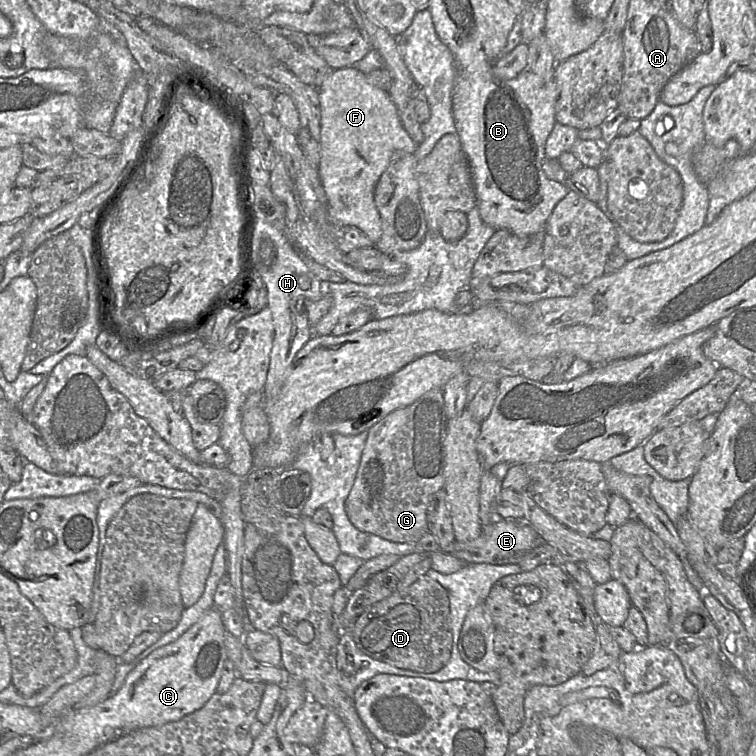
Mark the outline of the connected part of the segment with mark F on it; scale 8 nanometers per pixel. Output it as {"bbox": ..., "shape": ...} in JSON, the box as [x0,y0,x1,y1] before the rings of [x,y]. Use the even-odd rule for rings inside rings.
{"bbox":[318,68,419,243],"shape":[[[356,68],[334,69],[318,87],[321,111],[320,162],[318,173],[323,186],[327,214],[338,225],[355,226],[362,230],[373,243],[380,239],[381,218],[374,201],[374,190],[381,175],[388,168],[397,150],[415,153],[419,144],[409,136],[401,122],[398,108],[389,92],[371,84],[366,75]]]}

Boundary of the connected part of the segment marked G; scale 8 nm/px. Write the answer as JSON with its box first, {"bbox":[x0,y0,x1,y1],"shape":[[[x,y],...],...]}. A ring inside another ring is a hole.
{"bbox":[345,388,447,544],"shape":[[[433,388],[367,430],[355,481],[345,501],[346,514],[358,530],[409,544],[417,544],[428,532],[430,500],[444,486],[447,421],[442,389]]]}

